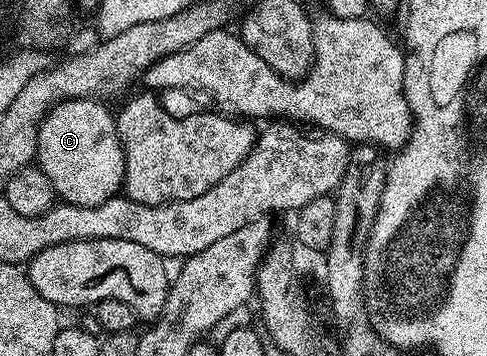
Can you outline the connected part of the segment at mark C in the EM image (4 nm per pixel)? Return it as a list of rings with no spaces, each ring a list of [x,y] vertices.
[[[71,98],[58,103],[42,120],[36,157],[40,171],[50,180],[61,203],[69,202],[75,206],[97,206],[106,204],[106,200],[117,197],[124,185],[124,149],[120,143],[120,133],[116,127],[113,111],[103,106],[96,98]]]

